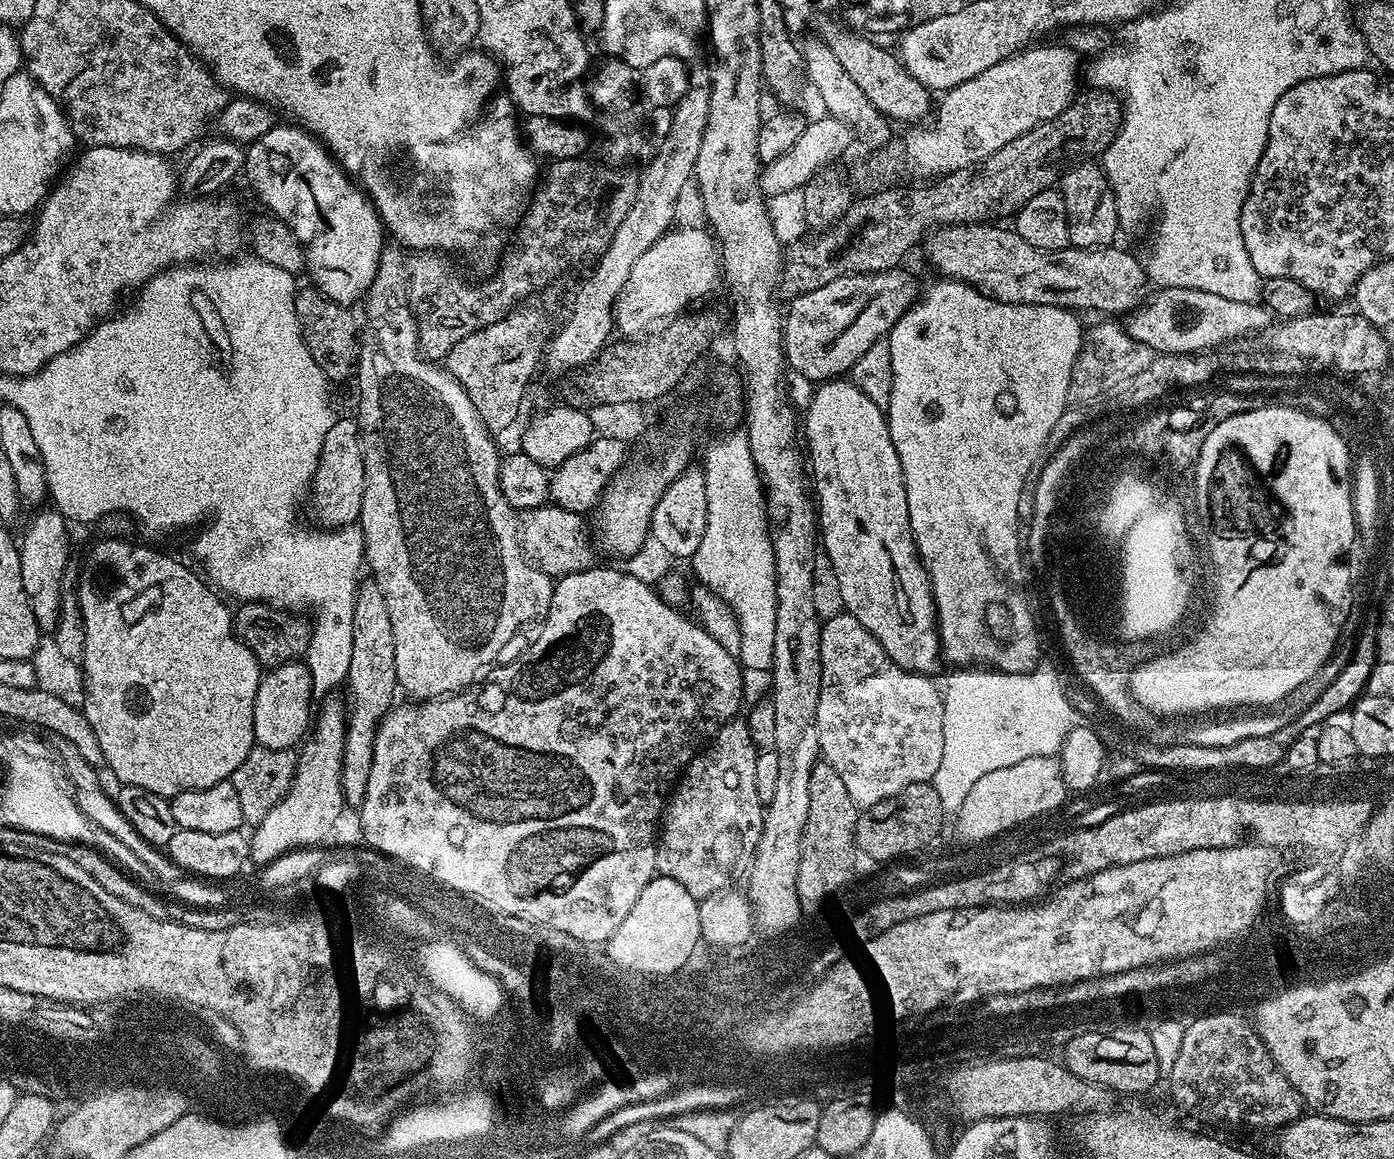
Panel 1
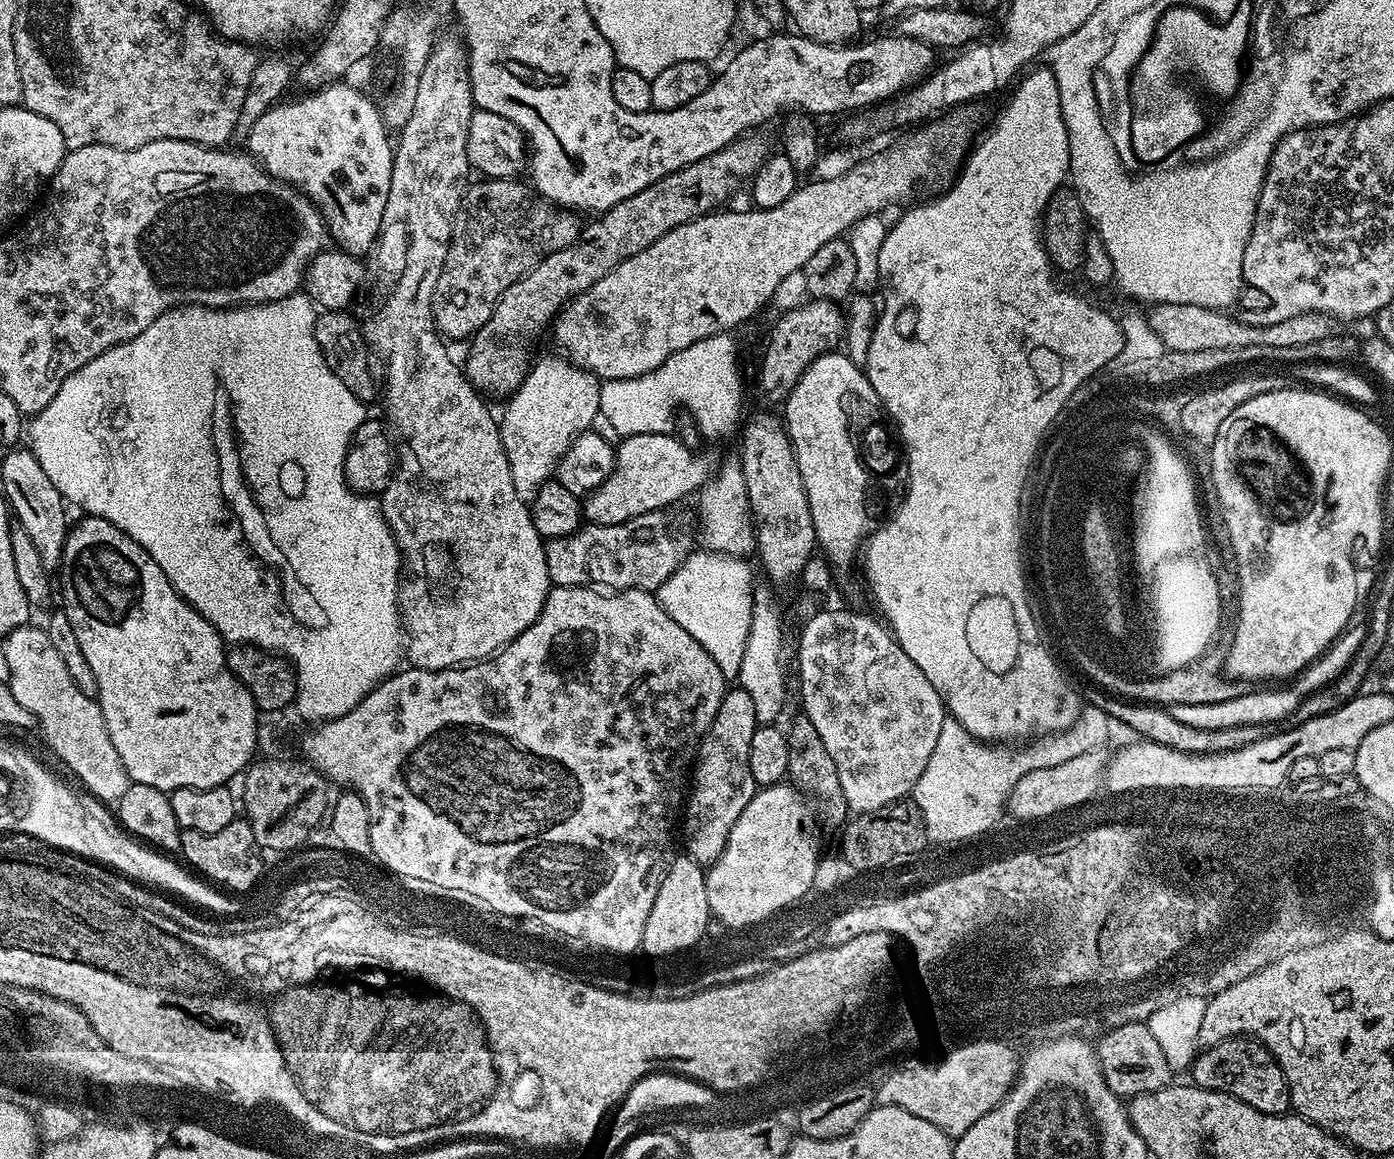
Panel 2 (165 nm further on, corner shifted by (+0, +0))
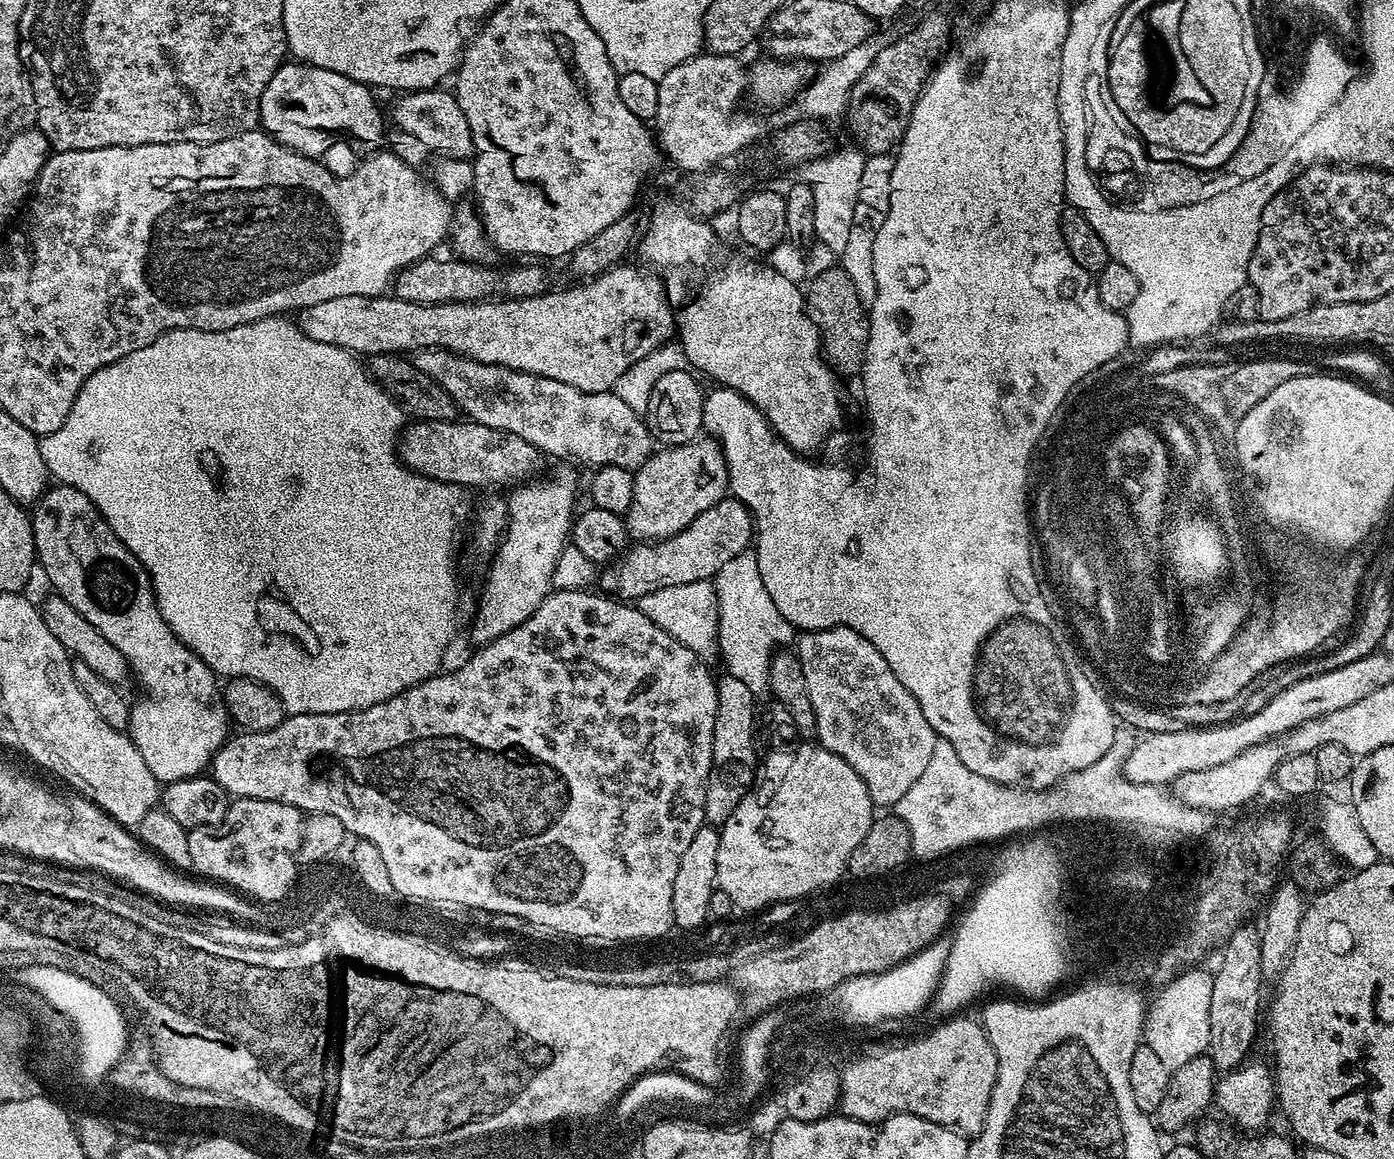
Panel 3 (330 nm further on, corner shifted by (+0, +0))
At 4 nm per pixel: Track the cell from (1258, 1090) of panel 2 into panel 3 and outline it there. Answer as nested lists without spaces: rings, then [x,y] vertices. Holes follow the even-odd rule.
[[[1247,922],[1241,923],[1222,945],[1220,965],[1212,972],[1210,990],[1210,1042],[1208,1052],[1217,1073],[1231,1072],[1249,1059],[1256,1044],[1256,1023],[1261,1023],[1260,982],[1265,981],[1260,966],[1260,934]]]

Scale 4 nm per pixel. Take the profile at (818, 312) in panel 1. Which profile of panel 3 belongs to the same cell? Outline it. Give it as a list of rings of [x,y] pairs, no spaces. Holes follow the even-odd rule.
[[[697,438],[693,442],[672,447],[661,447],[653,451],[652,456],[642,467],[634,472],[634,502],[630,502],[630,510],[626,514],[628,535],[636,542],[665,540],[690,526],[702,510],[710,510],[720,500],[729,495],[728,467],[720,441],[716,438]]]

